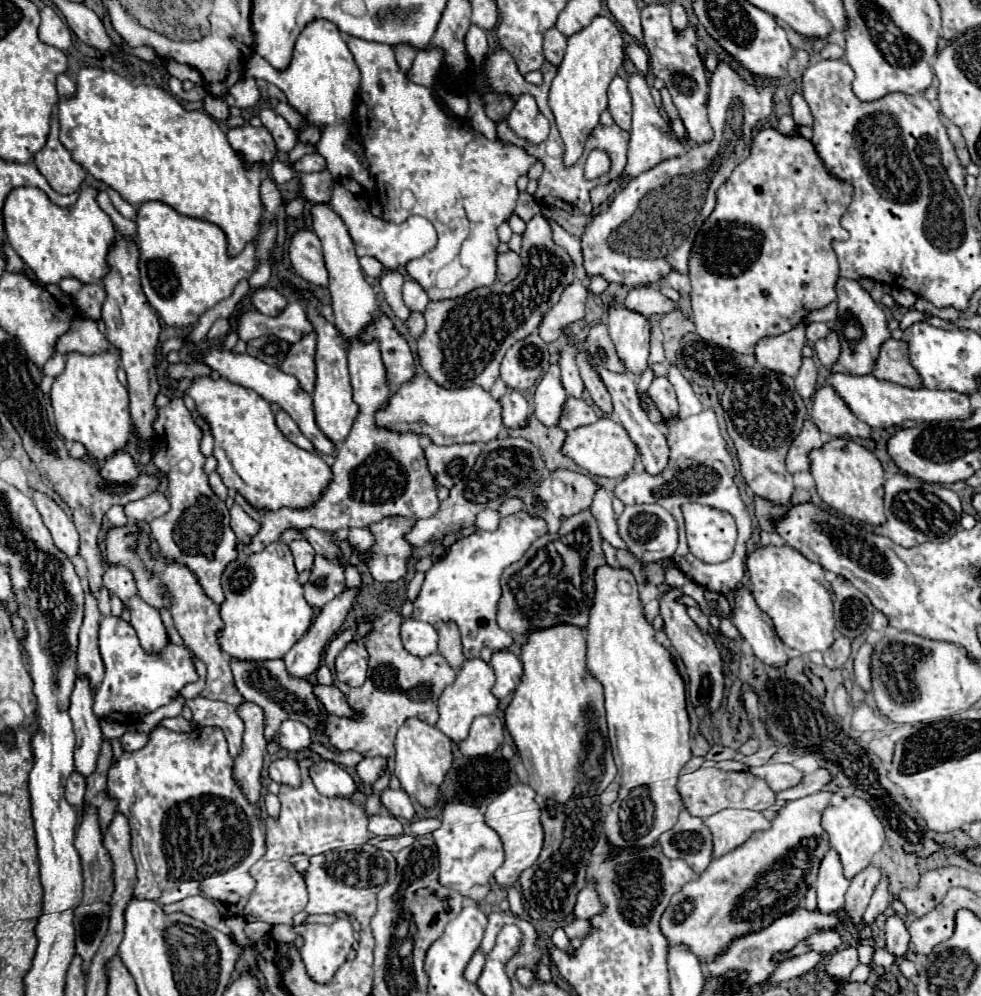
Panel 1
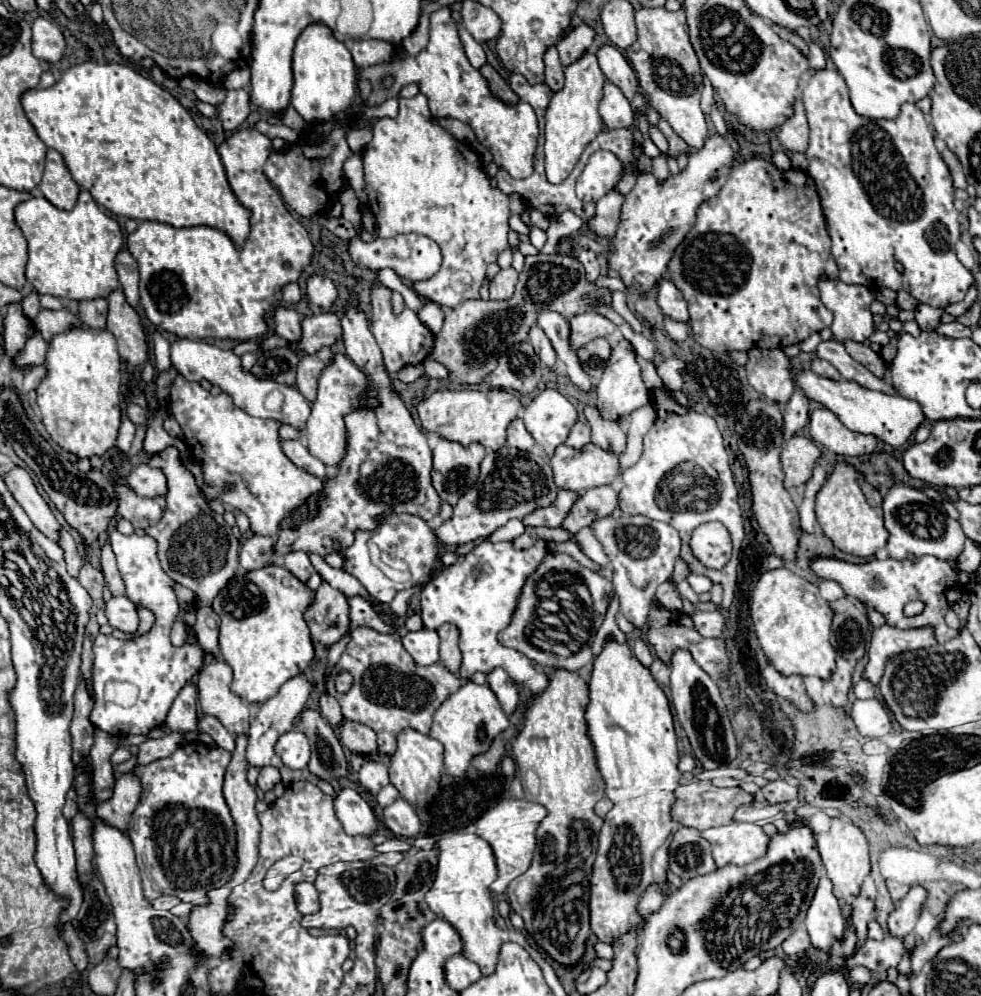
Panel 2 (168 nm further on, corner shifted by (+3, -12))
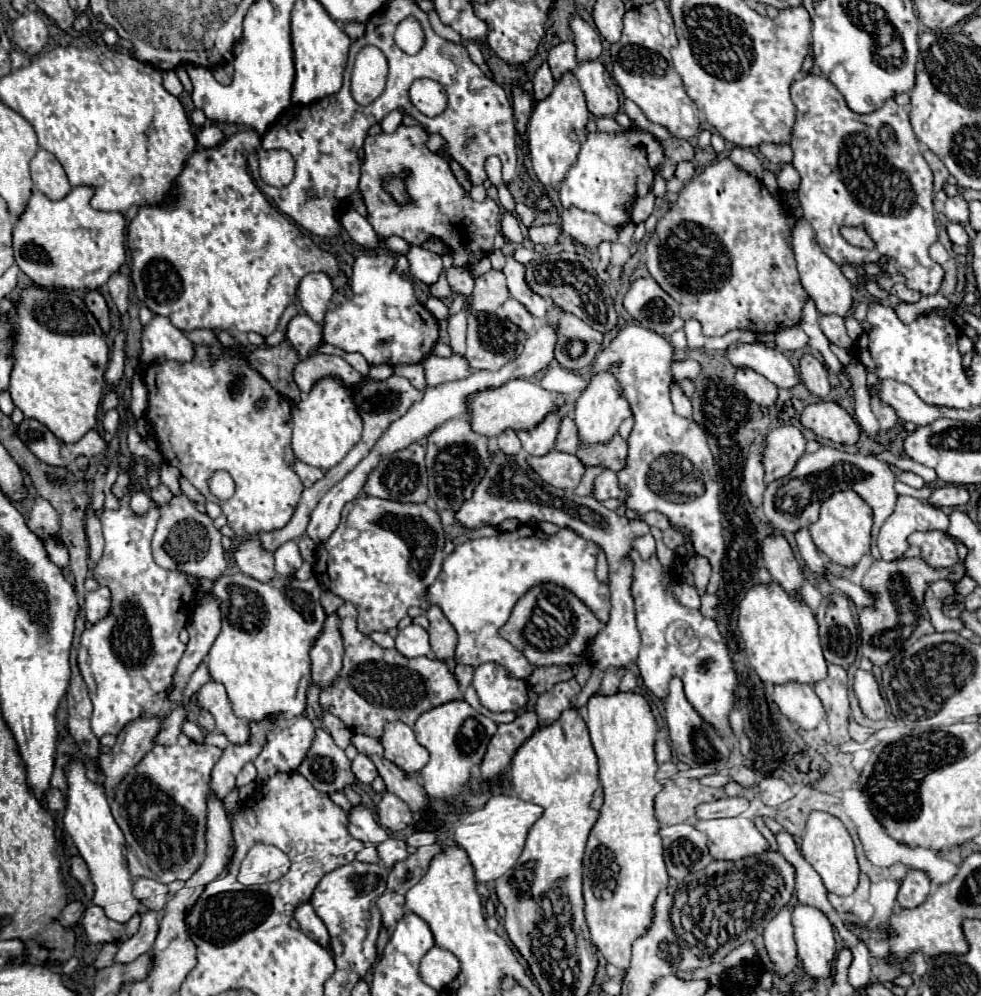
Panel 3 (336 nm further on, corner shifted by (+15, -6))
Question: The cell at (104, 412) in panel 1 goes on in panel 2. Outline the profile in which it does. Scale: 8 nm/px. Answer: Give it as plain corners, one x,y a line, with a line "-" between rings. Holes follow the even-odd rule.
71,327
51,337
45,357
47,373
37,385
37,407
51,439
77,457
109,453
121,425
121,359
115,337
103,329

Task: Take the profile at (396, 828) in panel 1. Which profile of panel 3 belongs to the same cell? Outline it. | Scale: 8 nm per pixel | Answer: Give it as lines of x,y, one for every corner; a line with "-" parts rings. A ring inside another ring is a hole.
389,837
383,843
379,843
377,851
379,851
381,861
387,863
387,867
393,867
393,863
397,863
397,861
405,859
405,855
409,855
407,843
401,841
401,839
395,839
395,837

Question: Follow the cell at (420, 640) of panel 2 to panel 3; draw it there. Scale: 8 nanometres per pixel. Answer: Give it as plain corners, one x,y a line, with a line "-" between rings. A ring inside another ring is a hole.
409,625
399,631
395,639
395,649
405,655
405,657
421,657
421,655
431,655
431,645
429,645
429,635
421,625

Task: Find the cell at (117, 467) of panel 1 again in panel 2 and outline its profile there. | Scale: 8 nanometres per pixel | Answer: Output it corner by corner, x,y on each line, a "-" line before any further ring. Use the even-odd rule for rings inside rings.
141,463
137,471
131,471
129,477
121,479
121,483
129,485
141,497
165,497
167,481
161,469
151,467
149,463

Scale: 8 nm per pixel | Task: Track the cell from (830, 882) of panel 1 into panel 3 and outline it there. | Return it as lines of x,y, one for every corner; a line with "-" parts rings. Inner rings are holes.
797,903
791,909
801,967
813,979
829,979
837,953
833,925
827,915
811,905

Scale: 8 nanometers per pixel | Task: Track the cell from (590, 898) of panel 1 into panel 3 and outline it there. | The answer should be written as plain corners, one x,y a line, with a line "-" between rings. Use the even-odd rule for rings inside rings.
617,691
613,695
593,693
585,709
587,729
599,765
599,783
605,793
583,859
585,919
599,953
621,971
627,971
631,945
637,935
645,933
645,927
649,927
655,897
669,883
659,821
653,811
653,799
663,789
655,779
657,761
653,747
657,721
649,701
635,691

